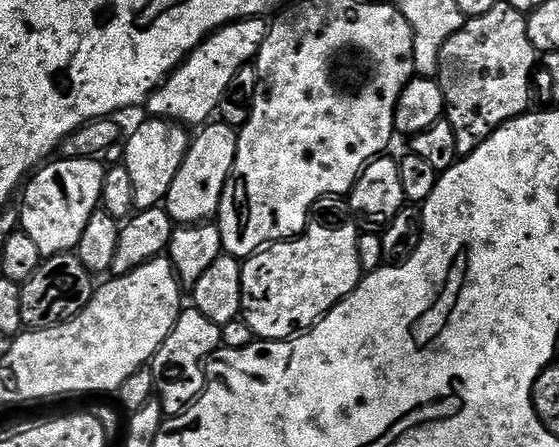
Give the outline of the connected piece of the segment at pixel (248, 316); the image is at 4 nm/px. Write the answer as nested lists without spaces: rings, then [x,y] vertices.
[[[347,219],[341,224],[309,223],[302,235],[270,244],[243,261],[240,311],[253,337],[291,340],[313,328],[358,287],[362,279],[358,258],[361,229],[355,219]]]

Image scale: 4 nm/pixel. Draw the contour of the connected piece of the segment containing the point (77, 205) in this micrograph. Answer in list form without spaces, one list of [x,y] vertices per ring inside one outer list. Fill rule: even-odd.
[[[56,158],[45,163],[23,185],[24,201],[18,204],[20,228],[26,234],[30,234],[30,239],[37,244],[38,250],[42,250],[45,258],[75,253],[76,247],[80,245],[86,222],[90,222],[92,215],[101,207],[106,168],[100,163],[96,158]]]

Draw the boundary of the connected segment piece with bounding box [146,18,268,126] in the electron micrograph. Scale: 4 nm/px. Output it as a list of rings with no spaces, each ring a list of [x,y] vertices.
[[[263,19],[236,20],[213,32],[200,43],[187,60],[156,89],[148,98],[147,115],[152,118],[174,120],[185,126],[203,125],[217,115],[226,86],[234,82],[238,70],[255,61],[262,42],[268,33],[268,24]]]

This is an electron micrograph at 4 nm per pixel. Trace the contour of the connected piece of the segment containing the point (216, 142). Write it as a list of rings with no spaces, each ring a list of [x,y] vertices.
[[[208,122],[191,137],[182,170],[170,185],[166,207],[177,225],[203,224],[211,221],[220,211],[222,194],[232,176],[232,167],[238,154],[238,132],[223,122]]]

